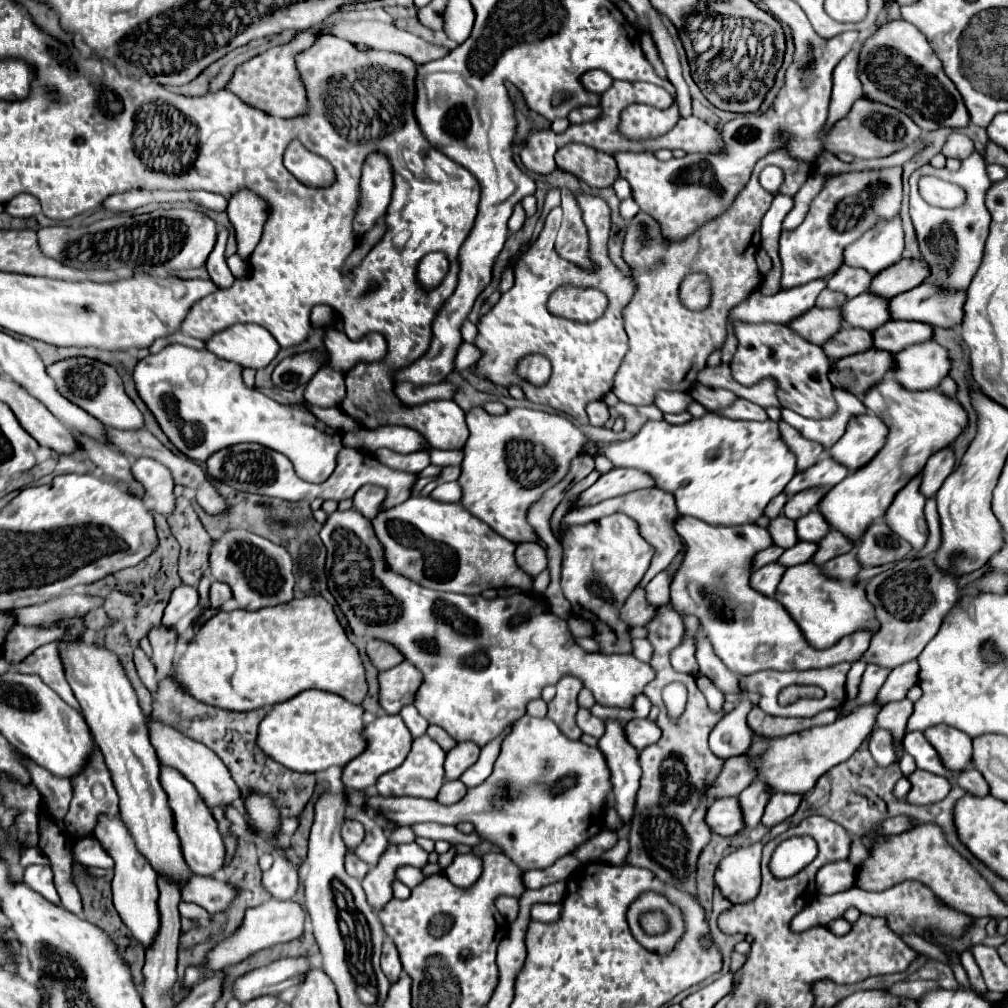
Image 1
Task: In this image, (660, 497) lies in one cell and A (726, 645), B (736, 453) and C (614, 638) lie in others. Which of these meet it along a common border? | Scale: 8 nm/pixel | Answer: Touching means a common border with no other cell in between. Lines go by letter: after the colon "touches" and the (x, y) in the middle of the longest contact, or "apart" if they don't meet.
A: touches (678, 533)
B: touches (671, 495)
C: touches (638, 532)

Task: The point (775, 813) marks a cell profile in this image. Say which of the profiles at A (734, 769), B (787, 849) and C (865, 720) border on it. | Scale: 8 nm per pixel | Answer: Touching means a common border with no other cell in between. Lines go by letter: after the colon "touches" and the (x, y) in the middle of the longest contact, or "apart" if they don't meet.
A: apart
B: apart
C: touches (787, 792)

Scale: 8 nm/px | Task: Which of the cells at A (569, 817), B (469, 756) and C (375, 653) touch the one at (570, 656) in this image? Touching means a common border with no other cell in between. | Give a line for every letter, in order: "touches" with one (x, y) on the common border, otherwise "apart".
A: touches (519, 718)
B: touches (472, 742)
C: touches (391, 643)

